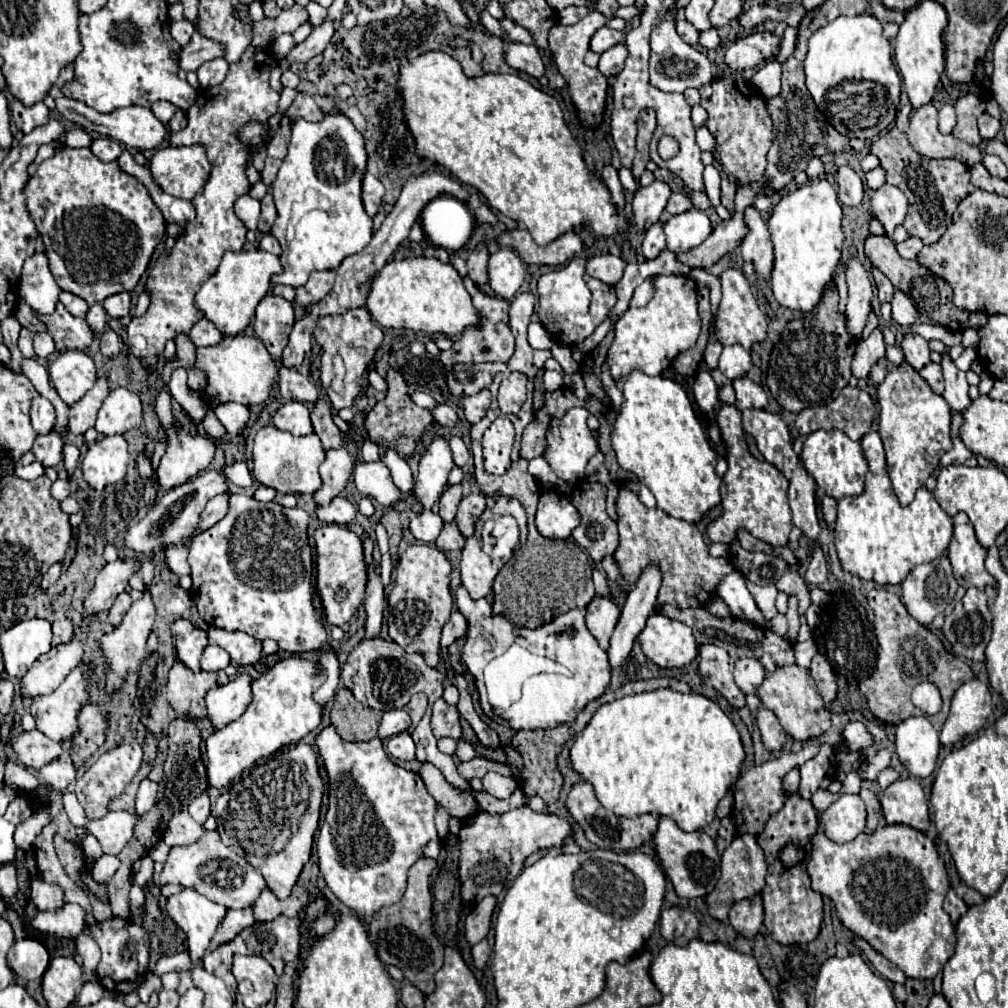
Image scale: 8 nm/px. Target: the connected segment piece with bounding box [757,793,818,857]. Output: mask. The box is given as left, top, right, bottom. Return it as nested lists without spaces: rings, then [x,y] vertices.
[[[798,793],[788,795],[784,801],[784,807],[774,813],[768,823],[764,825],[764,831],[757,836],[757,843],[766,852],[766,857],[772,857],[772,853],[781,851],[789,842],[796,843],[800,839],[802,843],[808,843],[818,833],[818,811],[812,805],[810,799],[800,797]]]

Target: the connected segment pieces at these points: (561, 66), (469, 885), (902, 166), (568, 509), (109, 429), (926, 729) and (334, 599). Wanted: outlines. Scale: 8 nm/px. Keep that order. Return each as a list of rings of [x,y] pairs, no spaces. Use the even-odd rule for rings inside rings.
[[[618,7],[618,11],[612,15],[612,17],[606,17],[602,15],[600,11],[592,9],[584,19],[580,19],[578,23],[574,25],[554,25],[550,29],[550,35],[548,35],[548,43],[550,43],[550,51],[554,55],[554,61],[556,61],[556,67],[558,71],[562,73],[562,77],[566,79],[568,83],[568,89],[570,89],[570,95],[572,95],[572,101],[580,113],[580,119],[584,121],[586,127],[596,127],[600,123],[600,117],[602,117],[602,111],[604,111],[604,101],[606,101],[606,87],[608,87],[608,81],[606,77],[596,71],[596,69],[590,69],[588,65],[584,65],[584,55],[588,53],[588,43],[590,43],[590,37],[600,29],[604,27],[610,19],[614,17],[622,17],[622,19],[632,19],[638,15],[638,9],[636,7]]]
[[[526,805],[502,815],[478,813],[472,819],[472,825],[462,825],[460,829],[462,897],[470,903],[480,903],[486,895],[498,897],[502,889],[520,875],[528,855],[540,849],[562,849],[568,837],[572,837],[572,827],[564,817],[534,813]]]
[[[900,109],[894,127],[884,133],[882,137],[876,137],[872,141],[870,153],[880,159],[880,167],[886,171],[886,181],[890,185],[896,185],[904,195],[908,197],[908,215],[904,221],[904,227],[908,235],[920,237],[926,245],[940,239],[944,229],[952,223],[952,213],[956,211],[958,203],[968,197],[970,193],[970,171],[966,165],[960,165],[958,161],[944,159],[924,159],[908,145],[906,139],[908,129],[908,113],[906,109]]]
[[[542,491],[536,513],[536,527],[544,537],[568,539],[578,523],[580,513],[566,497],[562,497],[558,491]]]
[[[118,387],[110,391],[110,395],[104,399],[100,407],[96,431],[102,435],[122,435],[126,431],[136,429],[140,423],[142,423],[142,403],[138,395]]]
[[[924,715],[904,719],[900,725],[896,725],[896,753],[900,755],[902,765],[914,777],[932,775],[936,769],[938,751],[938,731]]]
[[[322,525],[314,531],[316,541],[316,593],[322,601],[324,619],[328,625],[346,625],[364,601],[364,553],[360,537],[340,525]]]

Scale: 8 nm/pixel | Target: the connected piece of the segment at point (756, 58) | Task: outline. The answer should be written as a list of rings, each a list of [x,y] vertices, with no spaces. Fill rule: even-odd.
[[[754,33],[748,37],[738,39],[724,55],[724,63],[734,71],[752,69],[764,59],[778,53],[780,39],[772,33]]]

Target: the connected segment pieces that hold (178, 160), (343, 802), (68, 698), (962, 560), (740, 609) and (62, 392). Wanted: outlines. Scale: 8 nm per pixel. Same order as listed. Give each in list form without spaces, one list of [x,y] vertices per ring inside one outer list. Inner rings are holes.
[[[202,145],[166,147],[152,155],[150,173],[162,191],[190,201],[204,191],[210,163]]]
[[[392,709],[383,714],[377,737],[372,741],[346,743],[340,739],[340,735],[334,731],[332,725],[326,727],[316,737],[316,749],[324,759],[324,767],[330,777],[328,813],[318,831],[320,873],[328,889],[338,897],[338,901],[362,919],[370,919],[382,907],[390,907],[402,899],[406,891],[408,869],[422,857],[422,849],[426,847],[426,843],[436,839],[436,827],[434,827],[436,801],[426,791],[420,777],[416,785],[416,773],[394,765],[384,753],[382,740],[408,731],[410,725],[412,719],[404,709]]]
[[[82,663],[78,665],[66,679],[64,683],[50,695],[38,695],[32,699],[30,705],[30,713],[36,719],[38,731],[42,731],[48,739],[64,743],[64,741],[72,741],[74,735],[78,735],[78,713],[84,707],[84,703],[88,701],[88,673],[92,671],[92,663]]]
[[[958,513],[956,517],[952,517],[952,521],[954,521],[954,537],[950,541],[948,553],[952,569],[956,573],[956,581],[966,589],[968,587],[984,589],[986,585],[996,587],[996,579],[984,567],[986,549],[978,543],[968,515]]]
[[[738,571],[728,573],[718,583],[716,595],[726,601],[726,605],[730,607],[730,611],[736,619],[746,621],[750,625],[766,625],[760,609],[756,607],[756,601],[752,599],[752,595],[746,587],[746,579],[742,573],[738,573]]]
[[[64,351],[50,363],[50,381],[66,405],[72,405],[92,389],[96,381],[94,361],[84,351]]]

